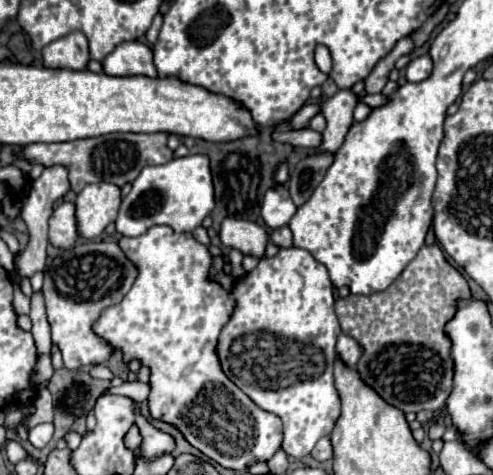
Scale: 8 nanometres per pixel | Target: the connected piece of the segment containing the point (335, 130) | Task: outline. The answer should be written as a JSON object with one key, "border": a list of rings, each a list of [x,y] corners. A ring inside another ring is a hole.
{"border":[[[339,89],[333,97],[325,99],[321,113],[327,119],[327,127],[323,131],[323,143],[317,151],[331,151],[335,153],[353,125],[353,109],[357,105],[357,95],[351,89]]]}

